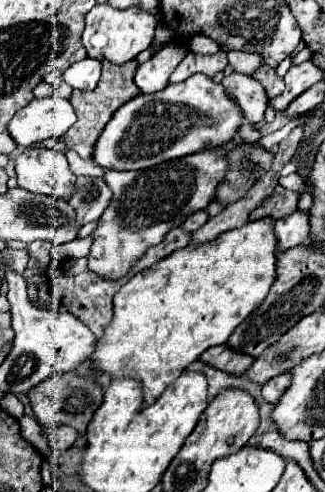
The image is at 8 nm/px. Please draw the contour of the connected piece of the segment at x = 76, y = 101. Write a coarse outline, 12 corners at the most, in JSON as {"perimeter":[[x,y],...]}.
{"perimeter":[[136,59],[102,61],[92,91],[72,91],[78,121],[62,135],[86,161],[114,111],[140,93]]}

